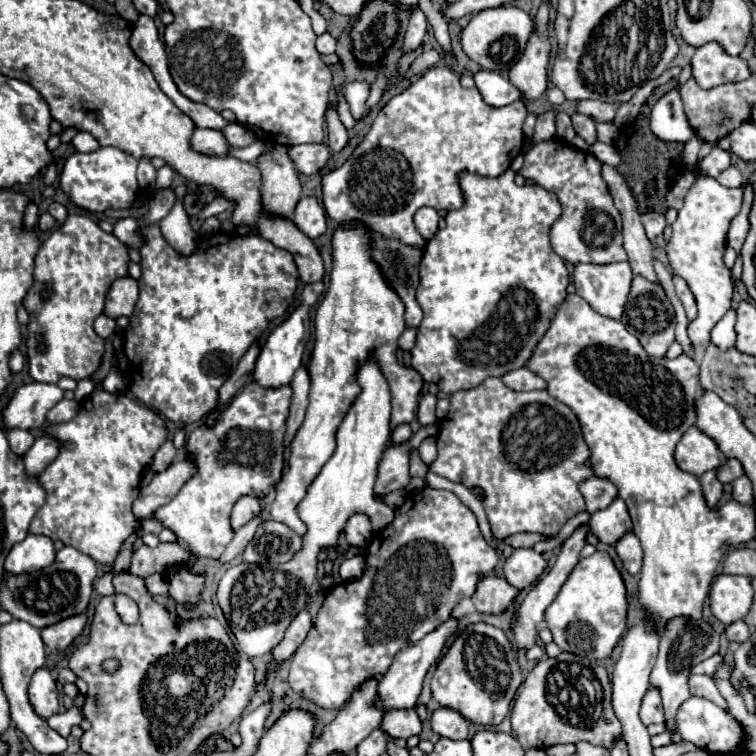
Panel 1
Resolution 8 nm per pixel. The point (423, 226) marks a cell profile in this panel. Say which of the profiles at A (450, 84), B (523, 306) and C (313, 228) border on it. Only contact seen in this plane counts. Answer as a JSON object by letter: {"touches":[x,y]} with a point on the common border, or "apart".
{"A":{"touches":[415,223]},"B":{"touches":[432,235]},"C":"apart"}

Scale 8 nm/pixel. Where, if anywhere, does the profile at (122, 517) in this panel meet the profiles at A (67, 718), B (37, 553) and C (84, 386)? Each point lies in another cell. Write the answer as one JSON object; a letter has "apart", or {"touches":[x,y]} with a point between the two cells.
{"A":"apart","B":{"touches":[42,535]},"C":{"touches":[88,395]}}

